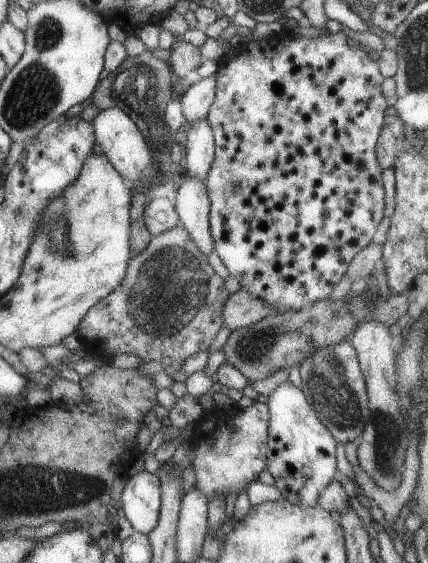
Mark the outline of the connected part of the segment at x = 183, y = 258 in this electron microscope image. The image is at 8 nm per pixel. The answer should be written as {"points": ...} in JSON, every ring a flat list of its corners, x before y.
{"points":[[174,225,172,228,151,236,148,244,136,255,128,259,128,264,122,277,122,280,111,290,108,295,101,298,94,306,91,306,86,314,80,320,79,325,75,328,78,332,81,341,84,345,84,351,91,354,92,357,101,359,104,363,111,363,112,358,119,353,131,353,143,362,150,362,150,360,159,360,163,356,173,358,174,360,180,360,181,362,186,360,188,356,192,356,195,352,206,351,214,338,218,329,223,325,222,309,225,300,228,298,229,292,224,288,223,278,216,274,212,269,212,266,208,264,207,256,200,252,200,249,194,244,194,241,190,238,188,232,182,225]]}

